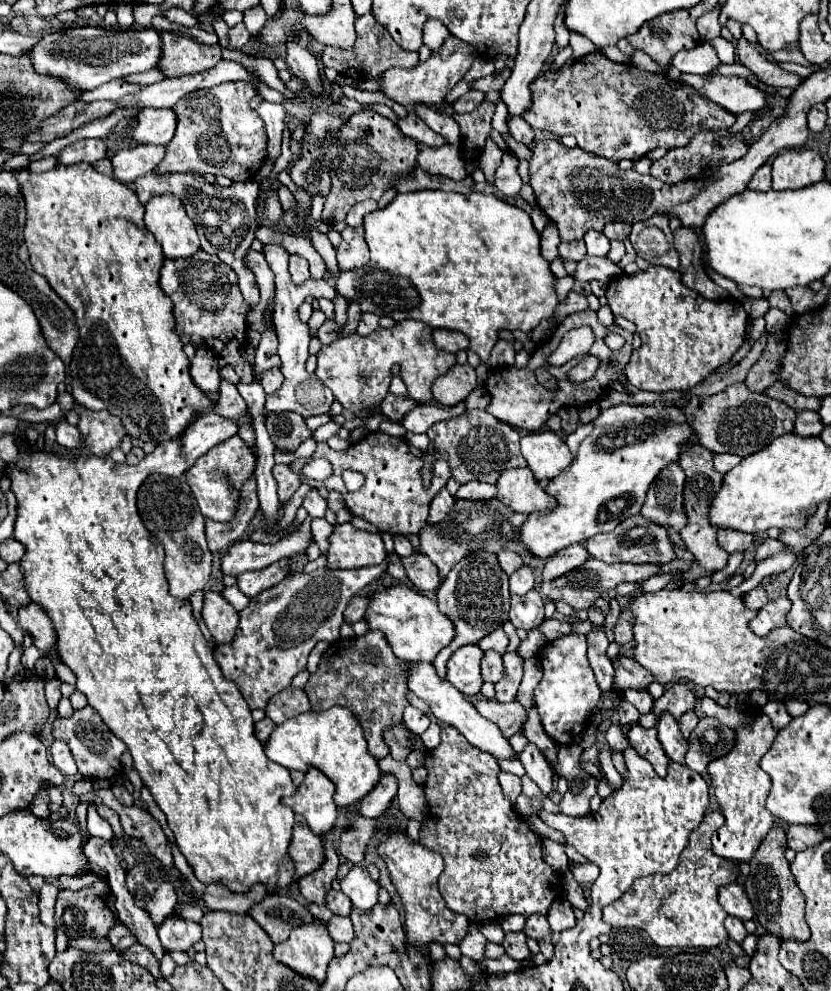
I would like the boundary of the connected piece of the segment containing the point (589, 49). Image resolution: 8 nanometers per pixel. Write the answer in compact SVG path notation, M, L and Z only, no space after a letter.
M570 31L569 44L573 50L573 58L580 59L581 57L596 51L594 45L583 35Z

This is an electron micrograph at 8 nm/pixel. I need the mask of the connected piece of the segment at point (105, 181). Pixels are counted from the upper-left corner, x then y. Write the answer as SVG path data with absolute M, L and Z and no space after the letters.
M77 163L77 165L69 165L69 167L61 167L57 165L51 171L39 173L35 177L29 177L29 183L21 189L23 197L25 197L25 205L27 205L27 225L25 225L25 245L29 249L31 255L31 265L33 271L37 271L39 275L43 275L51 289L67 303L67 307L75 313L75 323L79 327L81 339L79 345L73 351L73 359L69 363L69 375L71 375L71 395L75 397L75 403L85 405L91 411L109 411L111 415L119 417L123 427L127 429L127 433L135 439L141 441L153 441L155 445L169 441L169 439L179 439L181 433L185 433L185 429L189 427L189 423L195 421L195 415L199 415L203 409L211 407L213 401L207 393L203 393L191 379L189 375L189 359L183 353L183 343L179 339L179 335L173 331L173 301L161 291L159 287L159 271L163 265L163 251L161 245L155 243L155 237L145 229L143 223L143 205L139 203L137 195L123 183L117 183L113 177L97 173L91 165L87 163Z

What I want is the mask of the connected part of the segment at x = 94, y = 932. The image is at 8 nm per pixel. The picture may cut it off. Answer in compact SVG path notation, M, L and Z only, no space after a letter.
M97 881L97 885L93 885L91 889L83 889L83 891L71 891L71 889L59 891L57 905L55 905L55 925L69 939L105 937L109 927L113 927L115 923L117 923L115 897L113 897L107 881Z

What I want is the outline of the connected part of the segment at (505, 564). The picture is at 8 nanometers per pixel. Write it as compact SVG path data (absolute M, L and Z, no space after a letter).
M499 551L497 557L499 557L499 563L501 563L501 569L503 569L507 575L511 575L513 571L517 571L517 569L523 565L521 557L519 557L517 553L513 553L513 551Z

